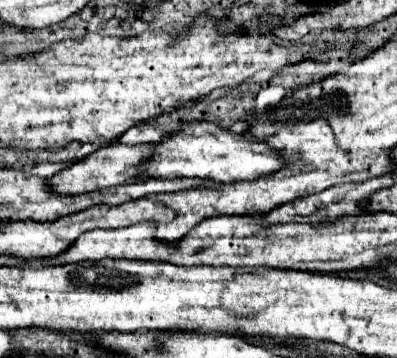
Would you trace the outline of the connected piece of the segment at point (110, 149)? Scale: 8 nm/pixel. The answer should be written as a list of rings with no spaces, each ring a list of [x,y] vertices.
[[[113,144],[113,146],[103,146],[97,152],[69,164],[67,168],[63,168],[59,174],[55,174],[53,178],[47,180],[47,188],[55,194],[67,194],[67,196],[77,196],[77,194],[87,194],[87,192],[95,192],[101,188],[109,188],[109,186],[119,186],[119,184],[127,184],[133,182],[137,176],[139,166],[149,158],[153,146],[151,144]]]

